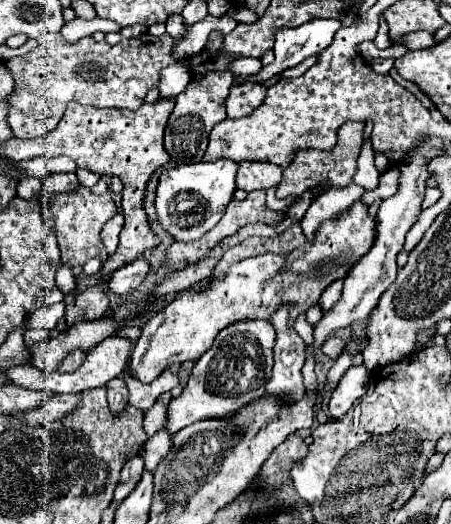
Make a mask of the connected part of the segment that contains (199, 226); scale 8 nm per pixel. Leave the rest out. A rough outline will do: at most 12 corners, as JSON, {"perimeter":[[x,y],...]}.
{"perimeter":[[239,163],[179,165],[161,173],[155,209],[183,243],[225,215]]}

